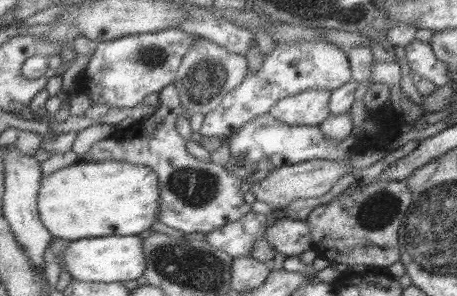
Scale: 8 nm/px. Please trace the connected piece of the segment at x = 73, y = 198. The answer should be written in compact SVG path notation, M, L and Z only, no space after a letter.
M75 161L49 174L42 174L36 202L39 219L52 237L73 241L145 231L156 221L158 191L157 174L145 164Z

